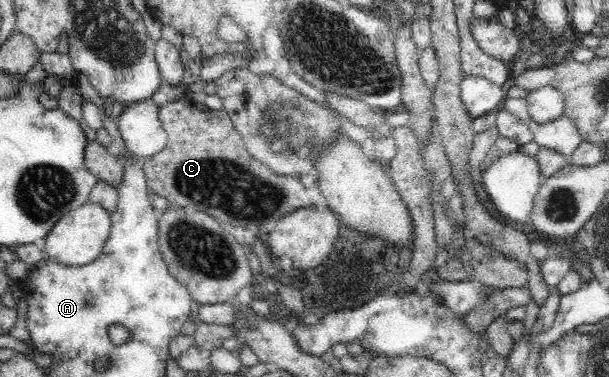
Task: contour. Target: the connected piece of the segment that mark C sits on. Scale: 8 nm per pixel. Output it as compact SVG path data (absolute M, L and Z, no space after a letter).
M184 98L168 102L159 107L158 112L168 130L167 142L164 149L142 160L149 193L162 195L171 205L207 213L228 229L241 226L254 232L260 232L260 227L266 221L278 221L283 215L296 209L314 206L306 188L297 177L276 174L262 161L252 157L244 147L244 138L234 128L225 109L214 111L207 105Z

